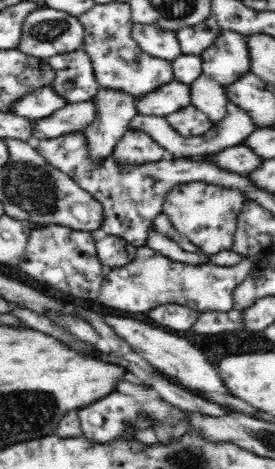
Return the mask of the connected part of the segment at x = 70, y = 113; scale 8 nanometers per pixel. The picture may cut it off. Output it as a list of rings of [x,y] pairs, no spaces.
[[[92,101],[68,104],[48,118],[32,121],[33,141],[50,140],[66,134],[84,132],[96,120],[97,104]]]

